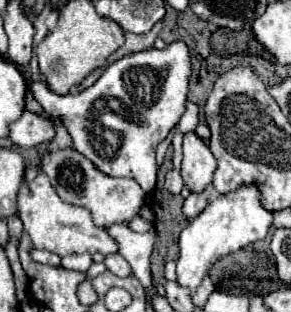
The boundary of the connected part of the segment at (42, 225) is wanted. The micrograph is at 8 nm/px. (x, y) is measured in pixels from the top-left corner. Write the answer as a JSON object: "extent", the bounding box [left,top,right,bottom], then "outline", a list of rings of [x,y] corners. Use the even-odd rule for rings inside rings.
{"extent":[17,171,119,257],"outline":[[[43,171],[31,183],[21,185],[17,205],[19,205],[17,213],[23,221],[23,227],[29,233],[35,249],[47,249],[61,257],[69,255],[69,253],[85,253],[85,251],[89,251],[89,253],[99,251],[103,255],[119,253],[117,241],[107,231],[101,231],[99,227],[93,225],[89,211],[85,211],[83,207],[73,207],[69,203],[63,203],[59,199],[59,195],[53,191],[53,187]]]}

